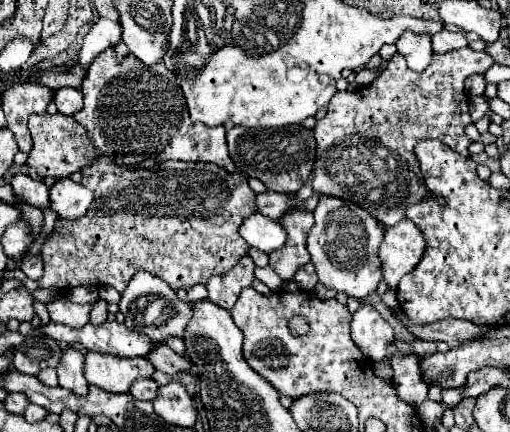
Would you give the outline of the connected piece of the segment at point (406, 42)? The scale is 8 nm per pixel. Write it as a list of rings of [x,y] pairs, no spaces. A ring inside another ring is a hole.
[[[406,32],[406,34],[402,34],[402,38],[398,38],[396,48],[406,58],[408,68],[414,70],[414,72],[426,70],[428,64],[432,62],[432,56],[434,56],[432,42],[424,34]]]

